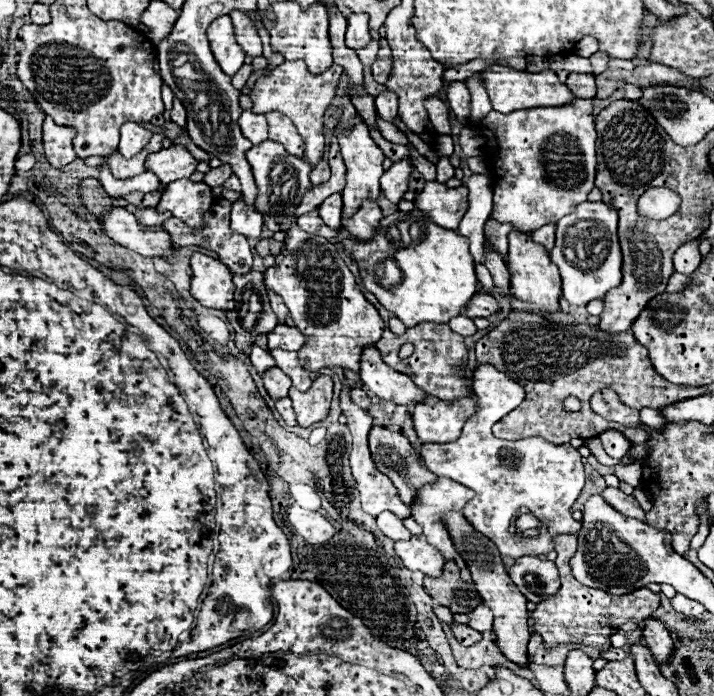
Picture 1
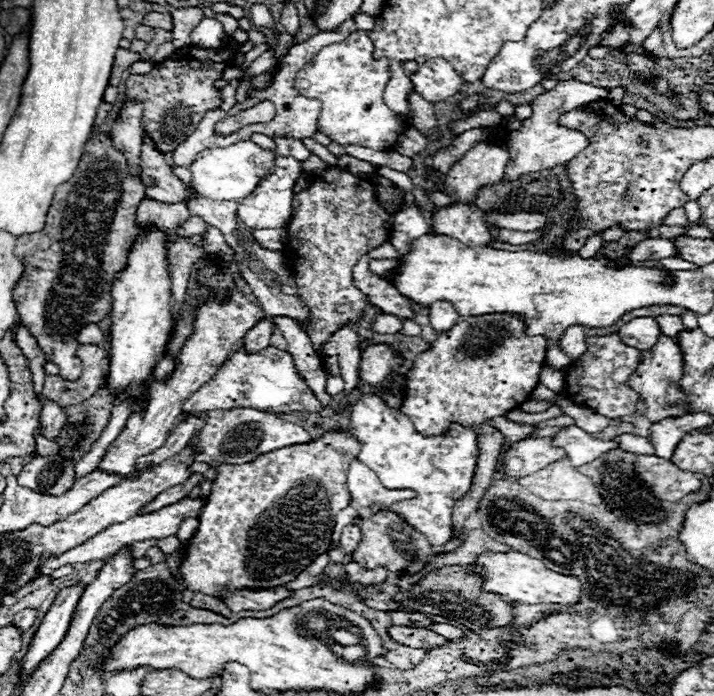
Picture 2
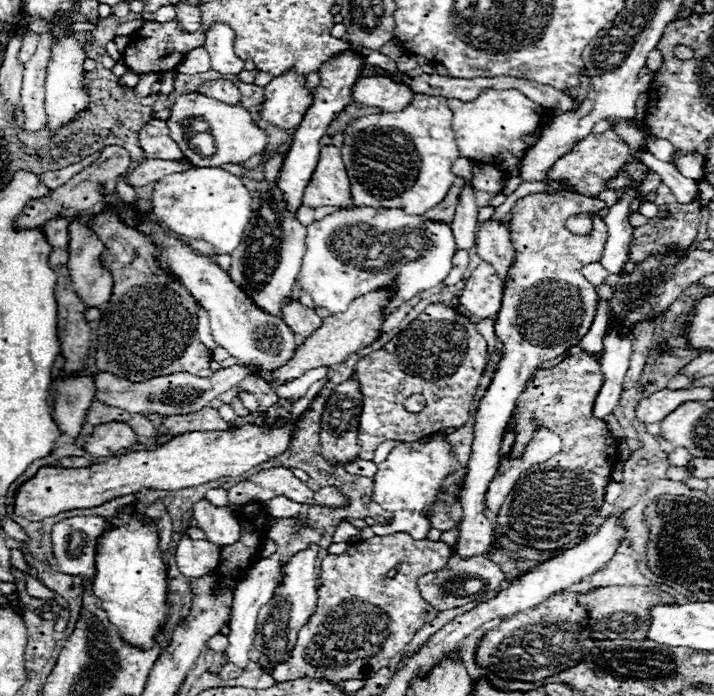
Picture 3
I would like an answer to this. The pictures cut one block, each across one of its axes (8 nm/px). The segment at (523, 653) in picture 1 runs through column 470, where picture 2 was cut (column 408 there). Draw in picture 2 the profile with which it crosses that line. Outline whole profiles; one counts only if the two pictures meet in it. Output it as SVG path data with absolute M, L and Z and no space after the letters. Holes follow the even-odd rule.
M378 512L366 520L358 518L356 522L360 524L362 530L362 542L354 550L354 560L366 570L384 566L388 572L394 574L408 572L412 576L422 572L434 554L430 542L424 536L418 536L418 532L414 532L400 516L394 516L394 512Z

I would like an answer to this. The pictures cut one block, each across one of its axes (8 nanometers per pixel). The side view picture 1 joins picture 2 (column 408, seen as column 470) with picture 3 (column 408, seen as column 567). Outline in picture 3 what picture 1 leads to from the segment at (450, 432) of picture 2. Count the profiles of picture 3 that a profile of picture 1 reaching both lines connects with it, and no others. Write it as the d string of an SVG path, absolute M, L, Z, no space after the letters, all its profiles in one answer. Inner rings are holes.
M440 430L418 442L400 444L390 452L386 462L378 464L378 472L374 476L372 500L380 504L384 510L392 512L392 521L389 525L372 526L375 535L385 536L395 532L406 532L414 540L426 540L426 534L432 528L428 512L434 506L436 494L444 486L446 476L462 468L456 456L452 454L446 436L446 431Z

